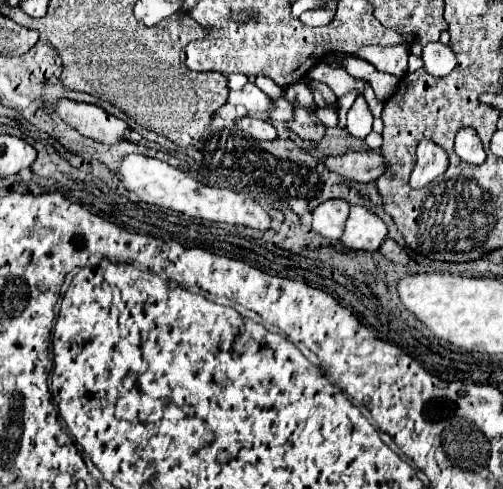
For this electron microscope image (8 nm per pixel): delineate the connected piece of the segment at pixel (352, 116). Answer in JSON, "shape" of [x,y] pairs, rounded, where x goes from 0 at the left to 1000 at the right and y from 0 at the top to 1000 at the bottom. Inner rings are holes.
{"shape":[[[708,200],[708,209],[700,213],[700,221],[692,225],[688,233],[692,241],[692,270],[716,286],[724,286],[736,270],[740,270],[740,249],[744,249],[744,237],[740,229],[732,225],[732,213],[724,209],[724,200]]]}

